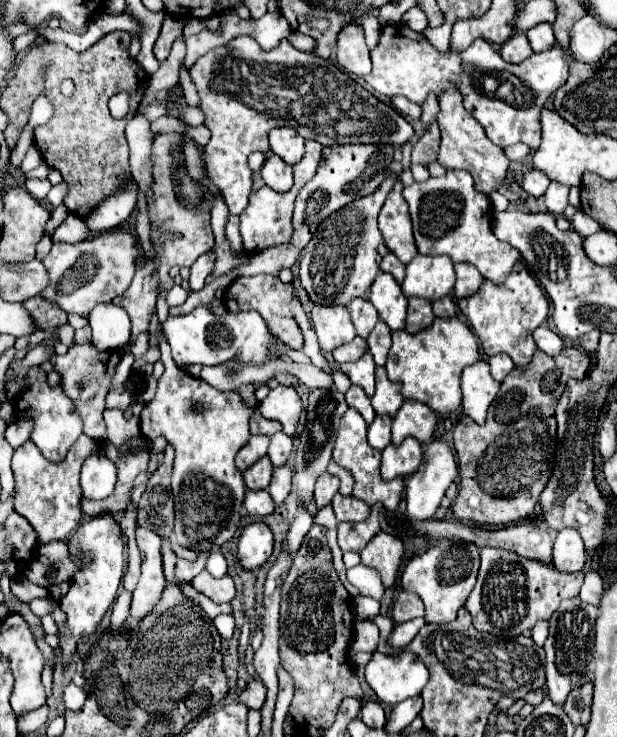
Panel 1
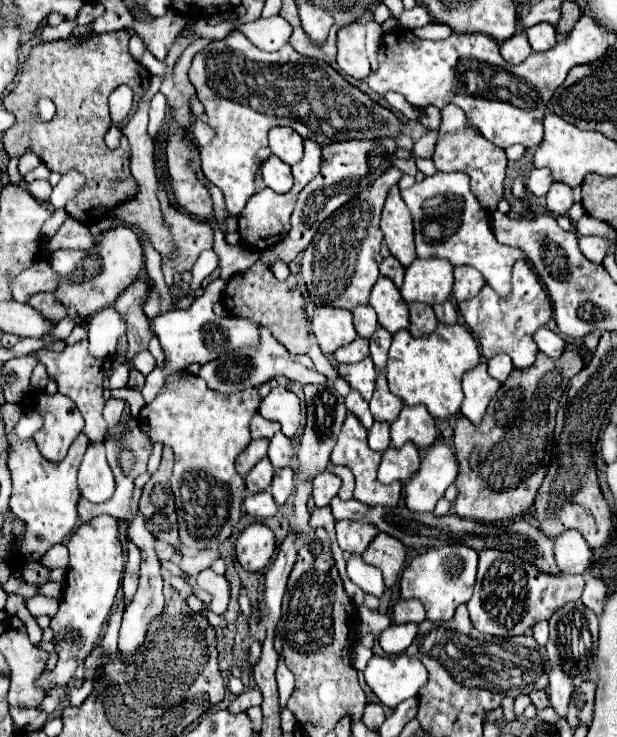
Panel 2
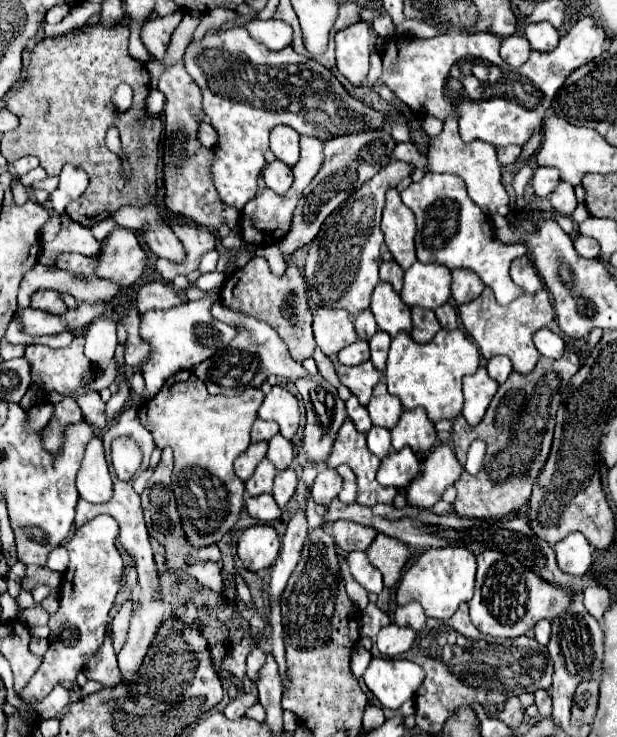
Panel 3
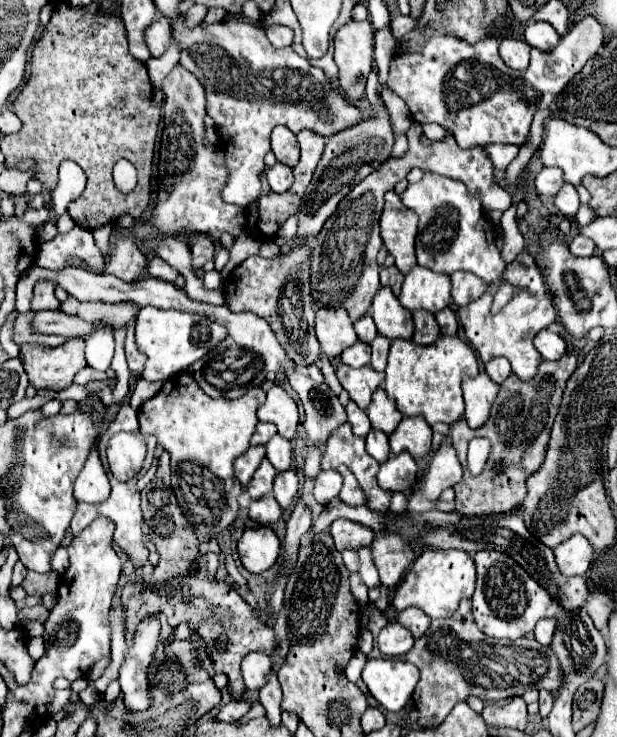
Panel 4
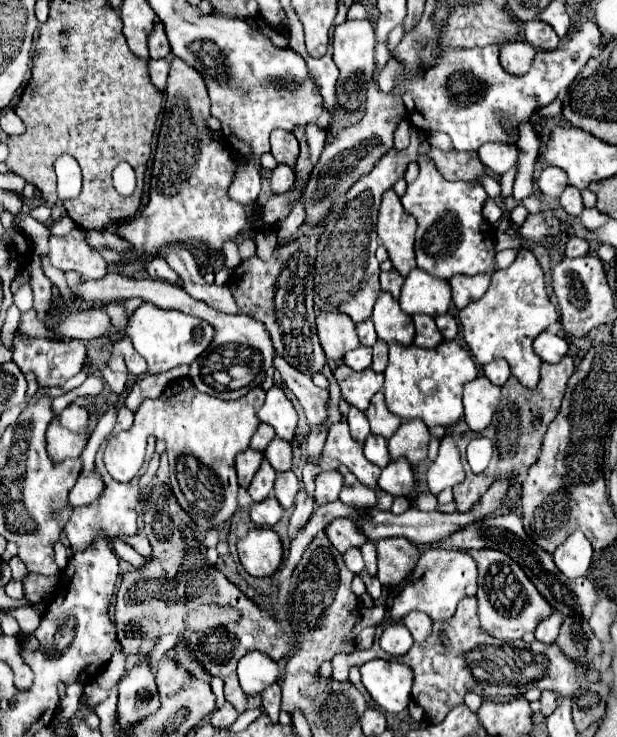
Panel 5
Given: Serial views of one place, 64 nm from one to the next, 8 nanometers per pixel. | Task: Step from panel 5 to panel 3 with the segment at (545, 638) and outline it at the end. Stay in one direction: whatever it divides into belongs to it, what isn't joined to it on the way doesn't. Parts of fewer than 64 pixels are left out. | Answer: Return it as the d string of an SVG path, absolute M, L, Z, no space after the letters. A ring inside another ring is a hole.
M542 620L534 626L534 632L536 632L536 640L540 644L548 644L548 638L550 638L550 622L548 620Z

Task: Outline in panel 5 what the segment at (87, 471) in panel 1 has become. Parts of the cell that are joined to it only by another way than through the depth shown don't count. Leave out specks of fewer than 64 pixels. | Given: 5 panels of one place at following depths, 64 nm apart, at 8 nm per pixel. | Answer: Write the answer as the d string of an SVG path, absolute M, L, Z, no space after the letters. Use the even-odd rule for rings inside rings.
M94 468L92 472L78 476L76 486L70 492L70 504L72 506L92 504L92 500L100 498L100 492L104 492L104 482L100 480L100 472L96 472Z

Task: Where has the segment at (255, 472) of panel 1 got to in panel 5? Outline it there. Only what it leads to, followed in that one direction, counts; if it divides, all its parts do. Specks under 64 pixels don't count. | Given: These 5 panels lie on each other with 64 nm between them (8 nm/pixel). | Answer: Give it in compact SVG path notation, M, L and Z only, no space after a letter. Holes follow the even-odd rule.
M264 460L262 466L258 468L258 472L254 474L252 484L248 486L248 492L250 492L252 500L254 500L254 502L264 500L264 498L272 492L272 488L274 488L274 480L276 480L276 470L270 466L268 460Z

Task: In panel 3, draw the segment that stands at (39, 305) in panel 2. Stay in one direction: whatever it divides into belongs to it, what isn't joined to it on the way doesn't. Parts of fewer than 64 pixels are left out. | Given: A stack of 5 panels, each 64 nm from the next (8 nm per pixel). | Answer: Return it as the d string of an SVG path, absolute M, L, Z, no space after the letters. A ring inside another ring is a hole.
M38 290L31 297L30 306L34 309L44 310L48 314L56 314L56 316L64 316L68 310L64 300L60 298L60 294L54 290Z

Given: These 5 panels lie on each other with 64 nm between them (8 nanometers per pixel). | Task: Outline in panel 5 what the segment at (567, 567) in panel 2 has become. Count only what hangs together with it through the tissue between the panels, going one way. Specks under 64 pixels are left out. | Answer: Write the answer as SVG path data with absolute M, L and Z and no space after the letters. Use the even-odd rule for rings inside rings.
M576 530L574 534L570 534L566 538L566 542L562 542L552 558L558 566L558 570L566 576L566 578L578 578L578 576L584 576L590 562L592 562L592 546L590 542L586 540L586 536Z

